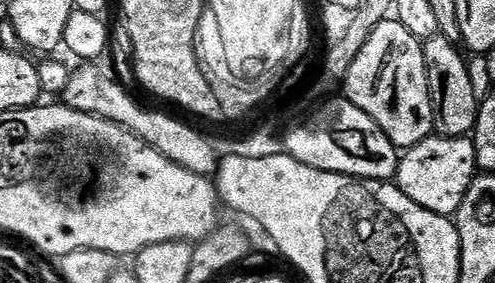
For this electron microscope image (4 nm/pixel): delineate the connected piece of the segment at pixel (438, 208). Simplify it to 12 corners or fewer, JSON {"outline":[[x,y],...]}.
{"outline":[[470,137],[405,148],[396,185],[454,217],[477,171]]}

